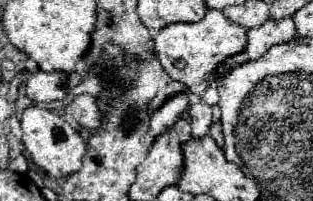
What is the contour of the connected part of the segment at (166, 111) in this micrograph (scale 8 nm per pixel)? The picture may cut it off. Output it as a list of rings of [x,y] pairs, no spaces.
[[[180,93],[180,95],[176,95],[176,97],[172,97],[166,105],[162,105],[162,107],[152,115],[152,123],[150,123],[152,131],[150,131],[148,139],[152,139],[154,135],[158,135],[158,133],[162,133],[166,127],[170,127],[170,125],[180,117],[180,113],[182,113],[186,107],[188,107],[188,93]]]

